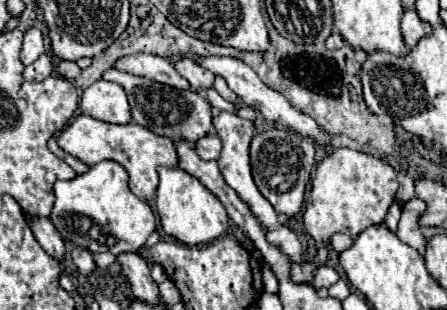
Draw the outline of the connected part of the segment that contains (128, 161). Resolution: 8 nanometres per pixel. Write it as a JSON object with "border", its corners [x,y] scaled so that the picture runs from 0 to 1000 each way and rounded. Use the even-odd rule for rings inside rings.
{"border":[[[174,371],[134,435],[130,435],[130,468],[157,494],[161,506],[179,513],[183,526],[192,526],[197,539],[224,526],[224,519],[260,519],[268,526],[286,565],[291,565],[291,616],[331,648],[345,635],[349,603],[353,603],[353,558],[349,539],[353,532],[371,532],[371,539],[394,539],[398,506],[394,506],[394,481],[385,448],[376,442],[358,442],[349,429],[340,429],[327,410],[313,410],[309,397],[286,397],[286,403],[251,403],[237,390],[219,390],[201,371]]]}

